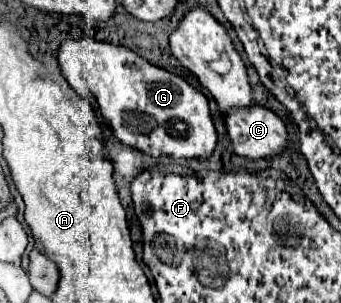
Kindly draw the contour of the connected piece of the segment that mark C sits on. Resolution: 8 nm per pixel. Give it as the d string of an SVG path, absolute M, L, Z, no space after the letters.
M260 104L232 108L226 114L226 128L236 154L252 160L274 156L288 144L284 122Z

